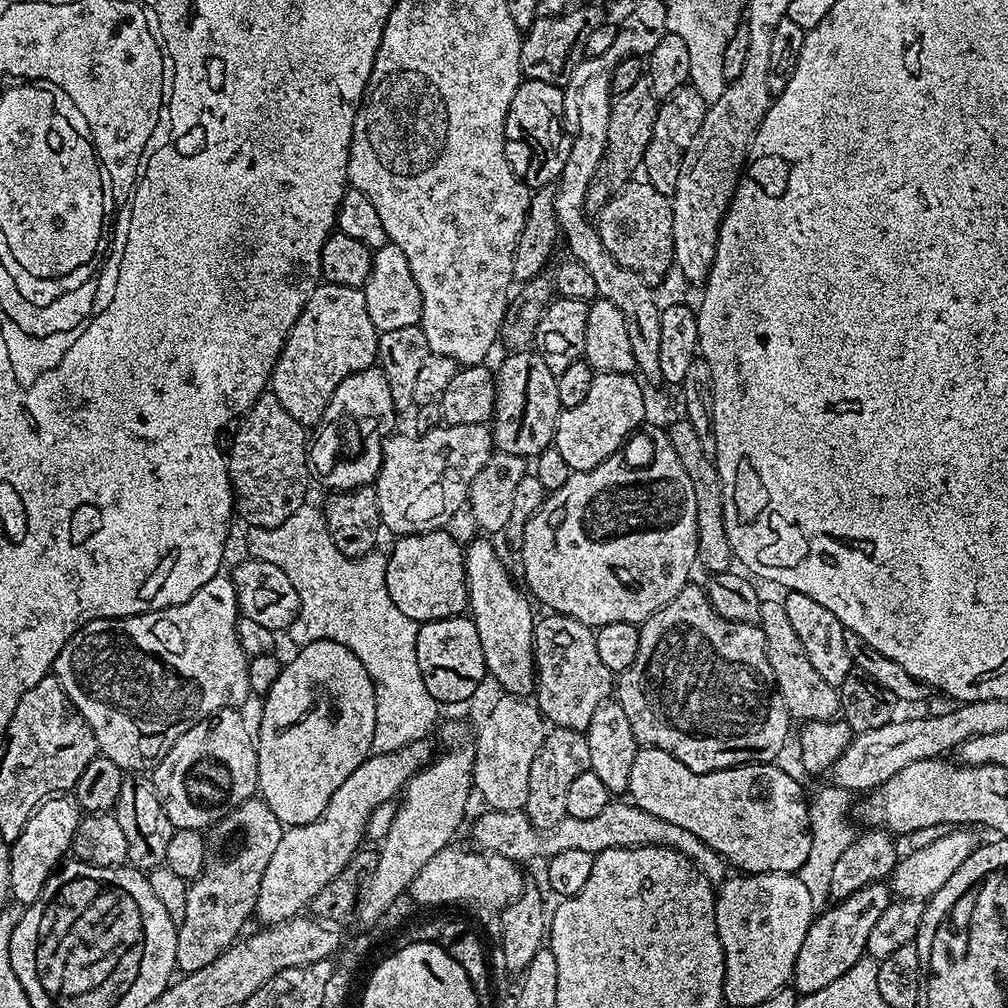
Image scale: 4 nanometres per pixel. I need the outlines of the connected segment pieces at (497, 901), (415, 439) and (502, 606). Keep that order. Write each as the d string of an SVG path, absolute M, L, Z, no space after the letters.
M449 846L442 849L438 854L434 854L434 858L430 858L430 862L426 862L426 866L422 866L422 870L414 878L410 889L410 896L413 896L420 904L448 904L444 906L456 906L452 904L477 904L480 908L493 908L499 910L505 908L510 902L514 902L520 897L520 893L526 887L524 876L519 872L517 861L508 860L504 856L497 856L491 852L483 850L471 850L467 852L464 848L456 848L457 846Z
M488 424L441 426L412 436L393 434L384 441L384 457L374 487L380 522L397 537L441 531L459 508L465 507L470 482L492 456Z
M480 539L484 540L476 540L464 548L470 618L478 630L478 642L482 642L487 675L491 679L493 676L504 687L505 693L527 697L536 687L536 654L532 647L533 601L525 595L519 583L516 585L512 581L507 566L500 561L495 546L488 541L491 539Z

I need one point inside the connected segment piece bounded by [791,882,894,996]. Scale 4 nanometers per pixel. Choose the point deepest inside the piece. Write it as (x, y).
(839, 937)

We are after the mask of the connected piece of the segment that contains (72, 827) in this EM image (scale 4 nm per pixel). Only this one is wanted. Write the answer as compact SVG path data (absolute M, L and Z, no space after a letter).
M68 794L52 796L36 807L30 822L26 822L22 834L18 834L8 853L8 891L15 903L27 906L36 901L38 894L42 894L46 882L65 859L63 856L69 855L81 819L80 805Z

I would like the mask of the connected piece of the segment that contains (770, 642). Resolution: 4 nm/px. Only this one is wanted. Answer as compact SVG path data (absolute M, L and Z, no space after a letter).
M765 599L760 605L760 622L766 642L766 658L770 662L770 670L774 670L774 682L782 702L788 708L788 715L793 721L835 720L840 709L840 694L837 685L826 682L814 665L810 662L802 641L794 630L793 623L786 616L786 610L779 599Z

